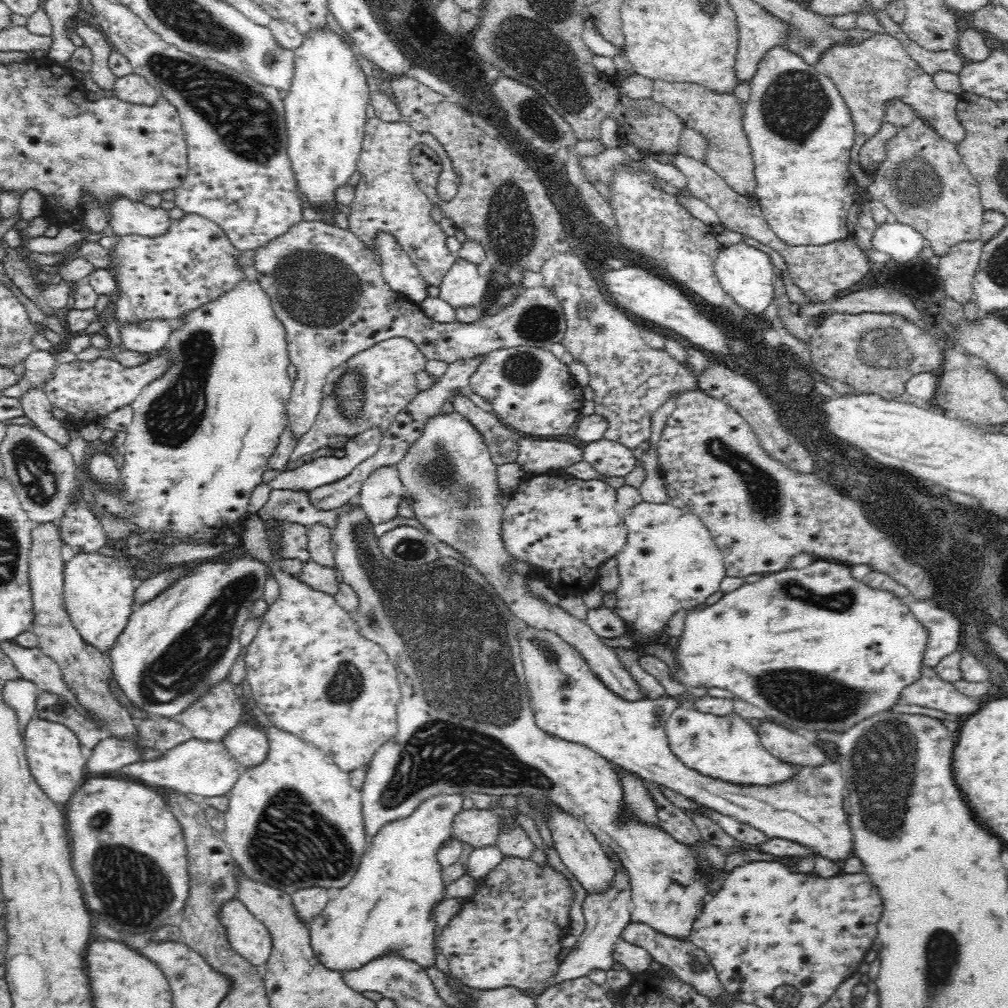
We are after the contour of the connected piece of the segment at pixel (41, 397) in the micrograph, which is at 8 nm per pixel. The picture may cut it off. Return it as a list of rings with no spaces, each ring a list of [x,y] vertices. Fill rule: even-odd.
[[[42,386],[27,390],[20,401],[25,416],[30,418],[45,436],[52,438],[60,445],[67,445],[70,441],[69,432],[62,421],[54,417],[52,402]]]

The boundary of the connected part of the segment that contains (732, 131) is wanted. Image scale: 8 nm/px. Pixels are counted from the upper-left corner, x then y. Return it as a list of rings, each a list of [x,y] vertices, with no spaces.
[[[653,80],[652,98],[656,104],[675,112],[685,127],[696,129],[705,138],[705,163],[713,168],[738,194],[754,196],[751,148],[742,128],[742,107],[730,93],[716,93],[694,82]]]

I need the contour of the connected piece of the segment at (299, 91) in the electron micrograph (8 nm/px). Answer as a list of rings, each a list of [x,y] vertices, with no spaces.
[[[327,26],[312,30],[305,36],[304,42],[292,51],[294,68],[290,92],[283,94],[284,120],[287,136],[286,156],[291,162],[291,169],[297,189],[304,194],[308,204],[320,212],[328,210],[335,201],[334,192],[344,186],[357,171],[357,160],[363,147],[363,127],[370,116],[370,96],[377,86],[364,76],[358,59],[354,56],[351,44],[337,35]]]

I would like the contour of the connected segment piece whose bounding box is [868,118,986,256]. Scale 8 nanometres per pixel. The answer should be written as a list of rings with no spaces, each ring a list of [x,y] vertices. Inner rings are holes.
[[[922,118],[914,119],[907,127],[900,127],[886,142],[886,158],[879,163],[873,181],[868,186],[870,197],[881,201],[889,210],[892,219],[912,226],[922,235],[936,255],[945,255],[956,243],[981,240],[983,214],[986,208],[981,203],[979,185],[964,166],[955,145],[944,140],[935,129]]]

